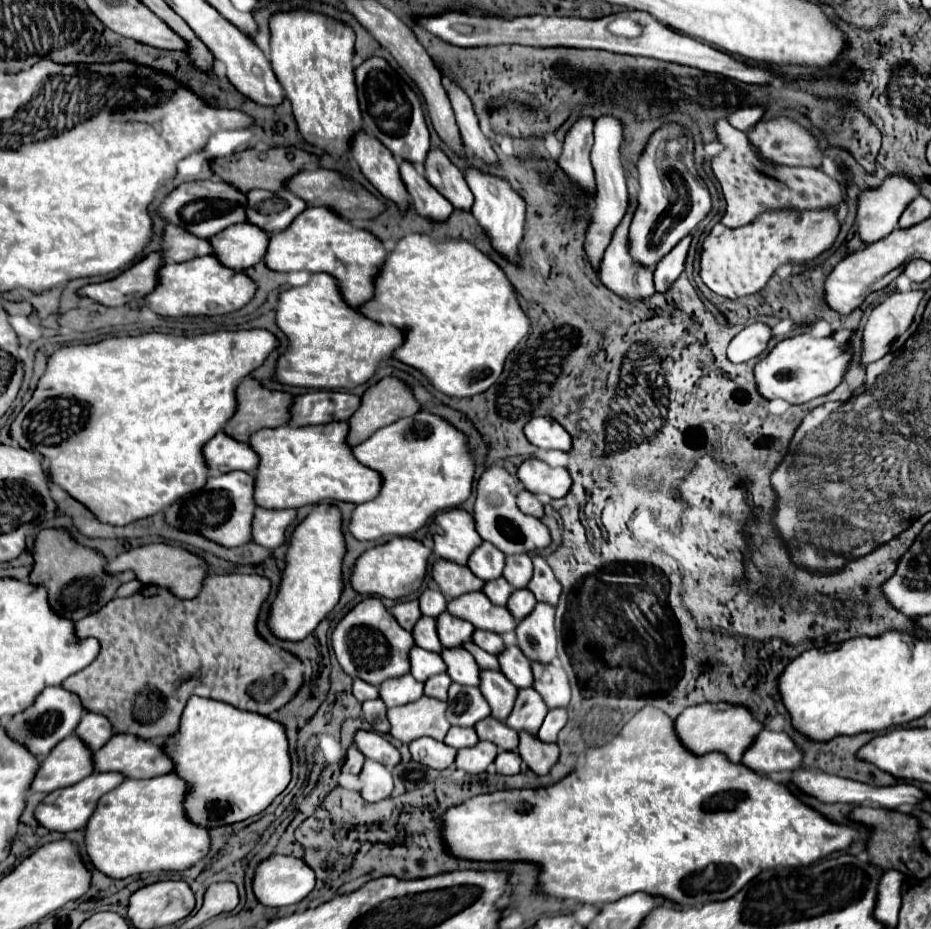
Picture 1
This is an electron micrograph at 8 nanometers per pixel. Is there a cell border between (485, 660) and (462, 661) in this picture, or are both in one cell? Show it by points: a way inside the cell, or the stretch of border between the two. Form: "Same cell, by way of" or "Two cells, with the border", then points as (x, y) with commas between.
Two cells, with the border (462, 646), (475, 658), (475, 661), (477, 662), (477, 665), (479, 665), (480, 669)

